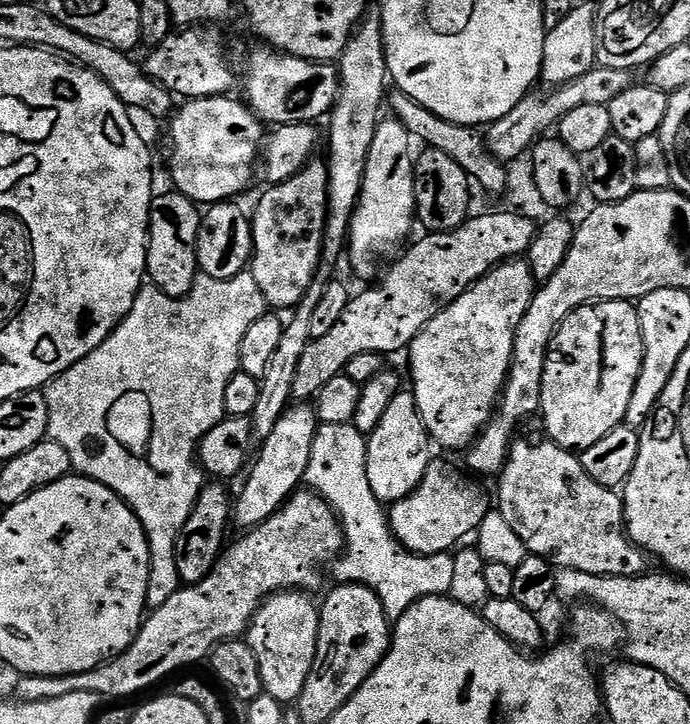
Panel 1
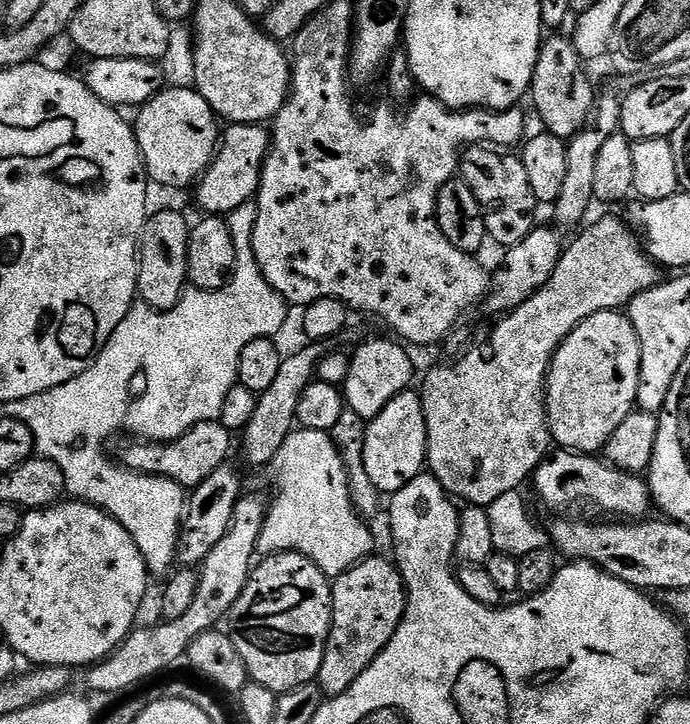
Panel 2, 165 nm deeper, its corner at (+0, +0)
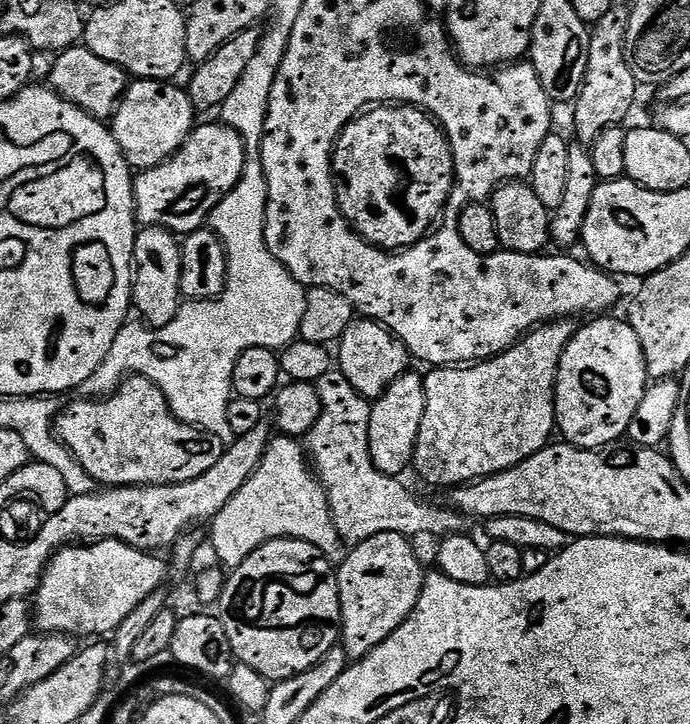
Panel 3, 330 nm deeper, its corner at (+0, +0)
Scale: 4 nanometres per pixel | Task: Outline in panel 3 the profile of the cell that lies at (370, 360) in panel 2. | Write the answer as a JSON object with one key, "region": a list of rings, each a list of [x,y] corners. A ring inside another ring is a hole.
{"region":[[[353,319],[352,325],[340,336],[339,348],[338,371],[346,378],[346,382],[350,382],[350,386],[354,386],[354,390],[358,390],[358,394],[365,396],[369,402],[376,401],[410,368],[407,346],[389,328],[383,328],[377,320]]]}

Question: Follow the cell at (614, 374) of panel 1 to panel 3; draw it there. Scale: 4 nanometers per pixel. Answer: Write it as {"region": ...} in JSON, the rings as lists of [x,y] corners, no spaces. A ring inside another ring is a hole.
{"region":[[[592,318],[588,325],[577,327],[576,333],[572,336],[572,341],[566,346],[566,350],[562,354],[560,359],[560,365],[556,371],[556,427],[559,435],[567,443],[572,444],[575,448],[591,448],[593,450],[597,448],[607,448],[615,445],[616,440],[627,437],[628,427],[630,426],[630,418],[634,418],[634,410],[638,410],[638,402],[642,402],[642,394],[648,389],[650,383],[650,377],[646,370],[646,362],[644,361],[644,355],[642,354],[642,346],[638,342],[638,334],[634,334],[632,327],[623,319],[620,320],[608,320],[612,318]]]}

